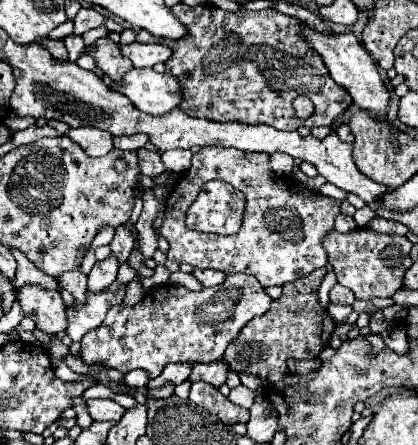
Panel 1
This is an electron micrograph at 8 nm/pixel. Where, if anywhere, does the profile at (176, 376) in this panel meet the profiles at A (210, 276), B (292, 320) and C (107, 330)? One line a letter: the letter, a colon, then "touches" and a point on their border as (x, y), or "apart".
A: apart
B: apart
C: touches (169, 363)

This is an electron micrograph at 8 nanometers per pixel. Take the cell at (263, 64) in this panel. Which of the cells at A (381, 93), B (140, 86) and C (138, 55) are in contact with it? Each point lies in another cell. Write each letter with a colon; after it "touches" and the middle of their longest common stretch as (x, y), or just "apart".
A: touches (325, 65)
B: touches (180, 85)
C: touches (158, 43)

